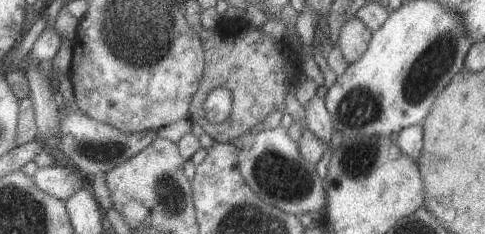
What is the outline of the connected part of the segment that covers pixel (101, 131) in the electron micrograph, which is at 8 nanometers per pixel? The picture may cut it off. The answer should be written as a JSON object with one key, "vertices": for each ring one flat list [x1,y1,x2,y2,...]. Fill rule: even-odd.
{"vertices":[[63,103,60,110,60,123,60,143,58,148,72,160,71,165,79,169,83,175,107,174,110,169,119,166,128,158,142,151,157,137,156,131,121,132,108,124,96,121,87,113,84,113,77,103,70,106]]}

